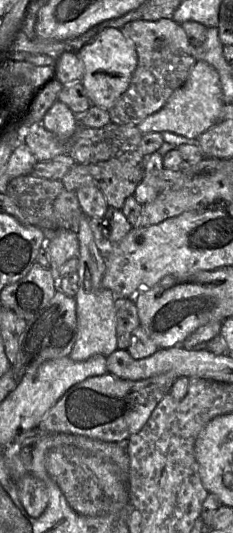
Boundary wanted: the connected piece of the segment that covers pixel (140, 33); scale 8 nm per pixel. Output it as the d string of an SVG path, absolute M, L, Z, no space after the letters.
M163 18L157 21L131 21L125 24L121 31L134 43L138 62L127 90L121 94L109 110L110 120L111 123L119 125L137 126L146 117L159 111L173 92L185 83L196 62L196 59L194 58L195 47L189 43L182 26L173 19Z

